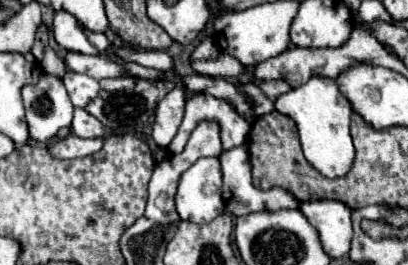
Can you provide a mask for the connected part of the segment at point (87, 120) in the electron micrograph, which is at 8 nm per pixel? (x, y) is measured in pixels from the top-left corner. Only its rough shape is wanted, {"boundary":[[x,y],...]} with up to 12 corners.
{"boundary":[[74,109],[72,133],[102,137],[104,127],[86,109]]}

